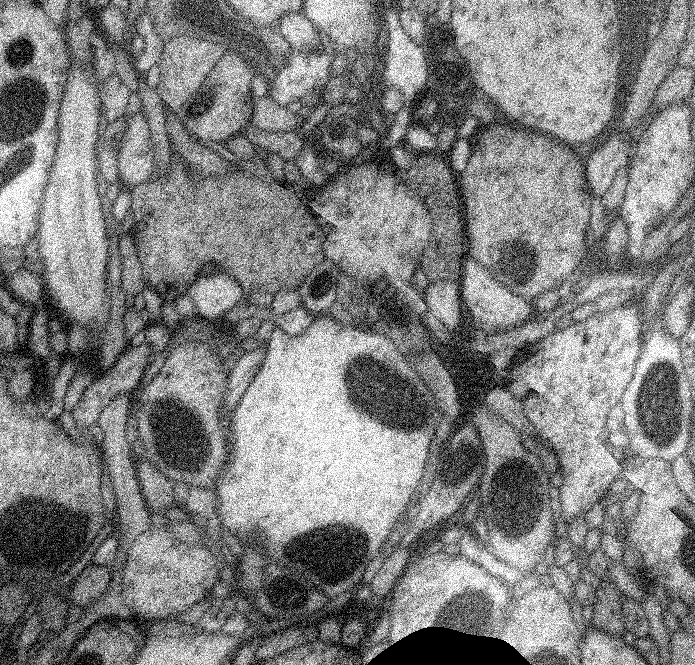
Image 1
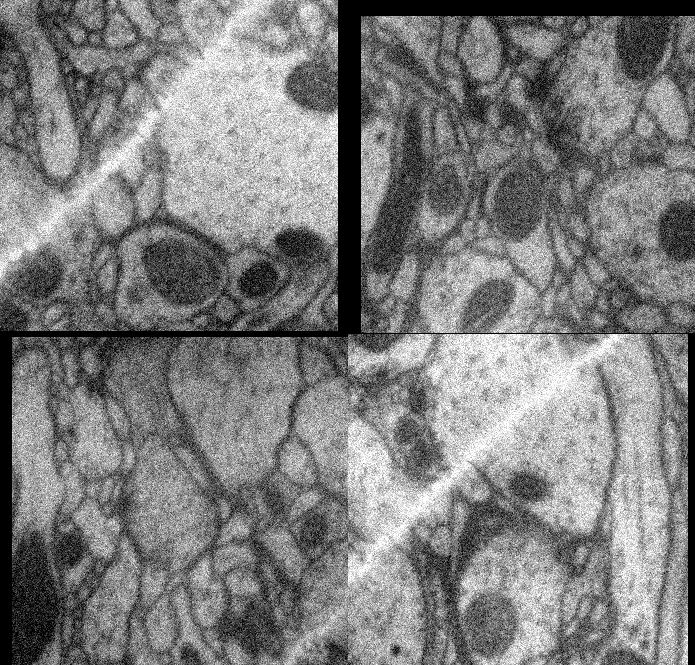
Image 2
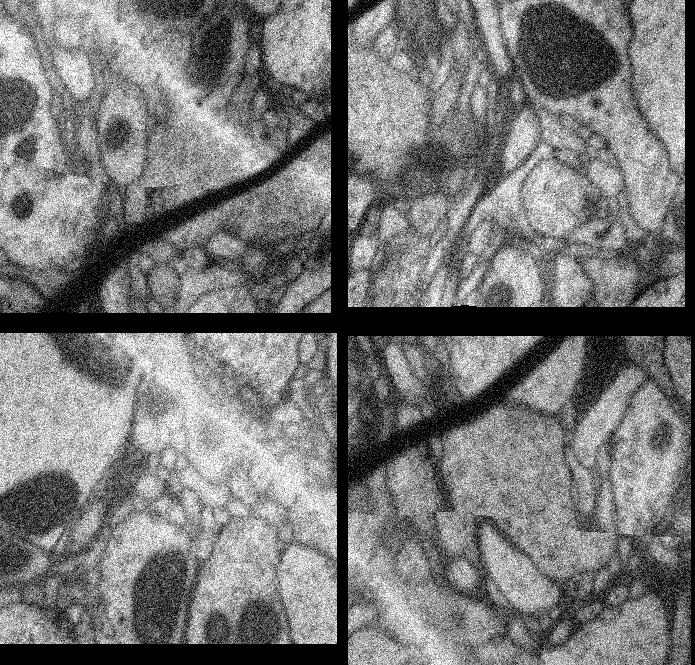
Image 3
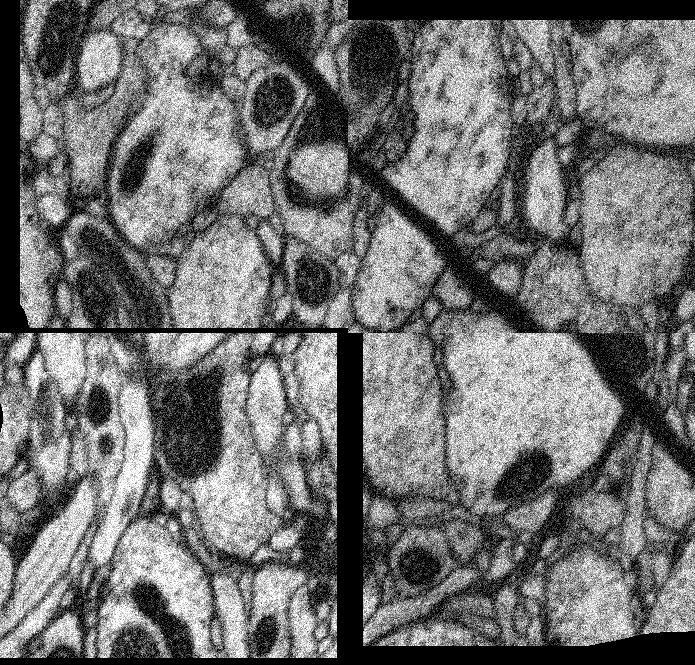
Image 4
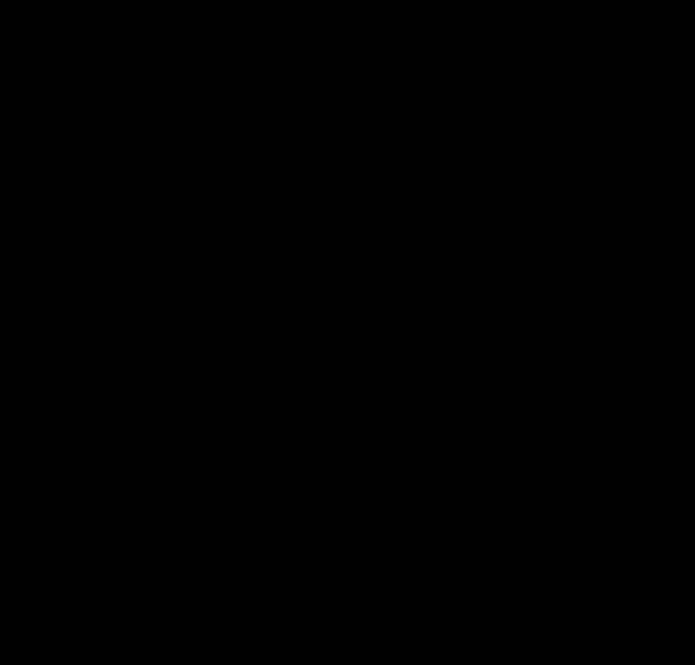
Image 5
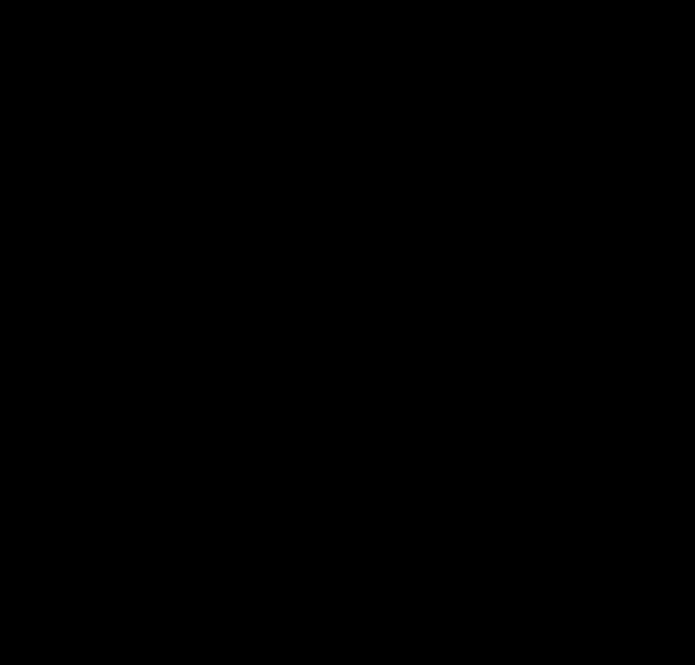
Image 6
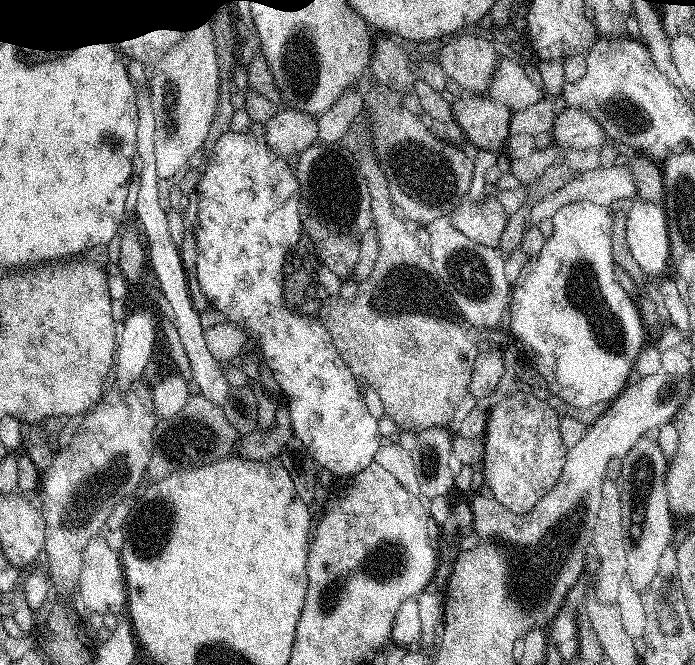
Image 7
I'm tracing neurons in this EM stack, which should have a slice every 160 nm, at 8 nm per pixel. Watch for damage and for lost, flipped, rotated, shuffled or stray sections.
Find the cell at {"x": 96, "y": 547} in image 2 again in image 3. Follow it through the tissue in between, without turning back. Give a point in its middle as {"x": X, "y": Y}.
{"x": 75, "y": 68}

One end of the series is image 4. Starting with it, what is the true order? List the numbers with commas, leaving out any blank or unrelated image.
4, 7, 3, 1, 2

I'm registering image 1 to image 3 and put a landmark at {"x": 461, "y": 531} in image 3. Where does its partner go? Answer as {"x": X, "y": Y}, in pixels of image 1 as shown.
{"x": 440, "y": 237}

